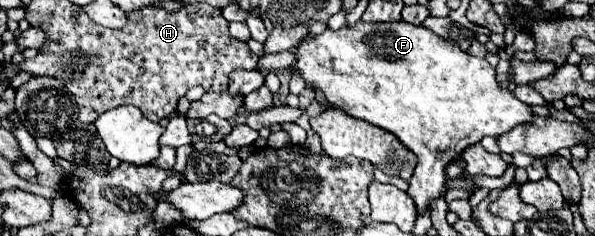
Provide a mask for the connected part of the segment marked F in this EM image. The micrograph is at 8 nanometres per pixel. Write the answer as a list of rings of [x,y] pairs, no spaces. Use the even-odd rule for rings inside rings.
[[[357,21],[351,27],[341,27],[337,31],[325,29],[321,35],[305,37],[295,49],[291,49],[291,53],[295,55],[291,71],[297,73],[305,85],[309,85],[313,91],[321,89],[327,101],[347,115],[369,121],[393,133],[417,155],[417,167],[409,181],[407,193],[413,197],[419,215],[429,211],[429,203],[433,199],[445,195],[445,163],[449,163],[449,159],[455,159],[465,147],[479,143],[481,137],[503,135],[517,123],[527,123],[533,117],[529,105],[519,101],[509,89],[499,87],[495,69],[485,59],[471,57],[459,47],[449,45],[423,25],[411,25],[405,21]]]

